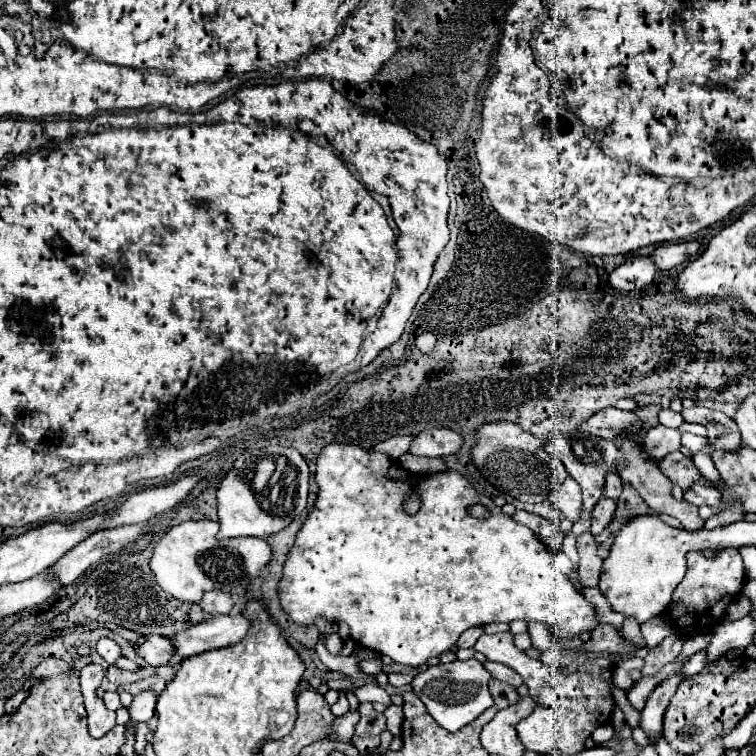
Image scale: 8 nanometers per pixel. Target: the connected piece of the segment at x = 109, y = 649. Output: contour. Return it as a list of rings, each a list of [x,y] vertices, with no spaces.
[[[101,639],[101,641],[97,643],[97,653],[99,653],[111,667],[117,667],[117,659],[123,657],[121,647],[119,647],[115,641],[111,641],[111,639]]]

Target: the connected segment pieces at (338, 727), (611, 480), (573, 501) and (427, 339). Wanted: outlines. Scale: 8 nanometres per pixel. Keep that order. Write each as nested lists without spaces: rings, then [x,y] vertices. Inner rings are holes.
[[[359,709],[357,711],[347,711],[345,715],[341,715],[341,717],[337,717],[335,719],[335,723],[333,723],[333,739],[337,739],[337,741],[351,741],[351,737],[353,737],[353,731],[355,731],[355,725],[359,723]]]
[[[609,473],[607,483],[605,483],[605,497],[619,499],[621,493],[623,493],[623,481],[621,481],[621,477],[617,473]]]
[[[567,477],[565,483],[561,485],[561,489],[555,489],[549,495],[551,503],[563,513],[563,517],[567,517],[569,521],[577,521],[581,515],[581,507],[583,507],[583,499],[581,499],[581,487]]]
[[[423,333],[423,335],[419,335],[419,337],[415,339],[415,345],[417,345],[417,349],[419,349],[421,353],[431,353],[433,347],[435,347],[435,337],[433,337],[431,333]]]

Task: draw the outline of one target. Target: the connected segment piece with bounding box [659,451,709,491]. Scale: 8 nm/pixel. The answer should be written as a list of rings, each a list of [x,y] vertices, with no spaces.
[[[675,451],[675,453],[669,453],[667,457],[663,457],[659,461],[659,471],[669,477],[673,483],[677,483],[683,491],[689,489],[689,485],[693,481],[701,481],[701,483],[709,483],[701,473],[699,469],[693,465],[693,461],[689,457],[685,457],[681,451]]]

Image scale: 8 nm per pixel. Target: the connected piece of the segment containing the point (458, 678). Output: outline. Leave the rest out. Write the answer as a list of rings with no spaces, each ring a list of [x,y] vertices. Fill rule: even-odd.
[[[469,659],[469,661],[453,661],[453,663],[439,663],[435,667],[427,667],[423,673],[419,673],[413,679],[413,691],[415,695],[425,703],[427,713],[447,731],[457,731],[463,725],[471,723],[473,719],[477,719],[477,715],[481,715],[485,709],[489,709],[493,705],[493,699],[489,695],[489,683],[491,673],[483,667],[483,663],[479,663],[477,659]]]

